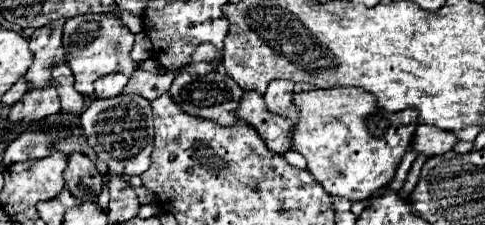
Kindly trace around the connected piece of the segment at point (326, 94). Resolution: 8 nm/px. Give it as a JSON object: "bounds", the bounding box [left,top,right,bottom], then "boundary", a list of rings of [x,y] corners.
{"bounds":[290,87,418,201],"boundary":[[[332,87],[332,89],[294,93],[294,105],[298,109],[298,121],[290,129],[292,149],[306,157],[308,171],[314,175],[318,183],[324,185],[324,189],[330,195],[346,197],[350,201],[364,201],[392,181],[402,155],[408,151],[408,141],[412,141],[412,133],[416,131],[418,125],[416,109],[386,113],[378,109],[370,93],[352,87]]]}

